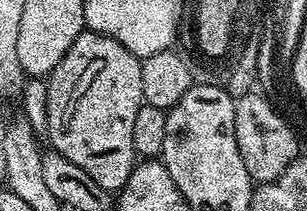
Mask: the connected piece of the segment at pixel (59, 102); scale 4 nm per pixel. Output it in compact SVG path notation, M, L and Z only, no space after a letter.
M85 31L73 39L65 59L46 78L47 132L50 148L65 155L93 183L118 191L137 164L133 147L133 123L144 105L141 91L142 60L134 57L117 39Z

